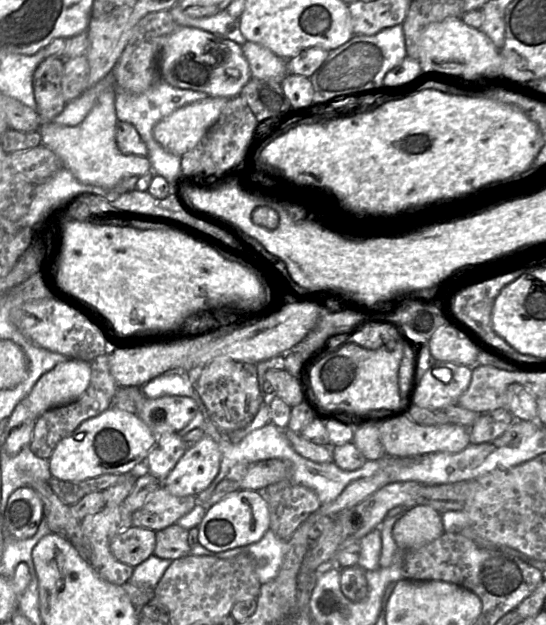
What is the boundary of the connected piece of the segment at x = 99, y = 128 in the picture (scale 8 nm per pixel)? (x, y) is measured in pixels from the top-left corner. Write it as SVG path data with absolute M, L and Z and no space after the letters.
M113 80L101 92L86 118L77 126L63 126L51 121L42 123L39 128L42 144L54 152L62 166L82 183L113 188L124 178L134 175L141 177L151 172L147 156L125 155L118 149L115 138L118 121L115 110L116 93L117 86Z

